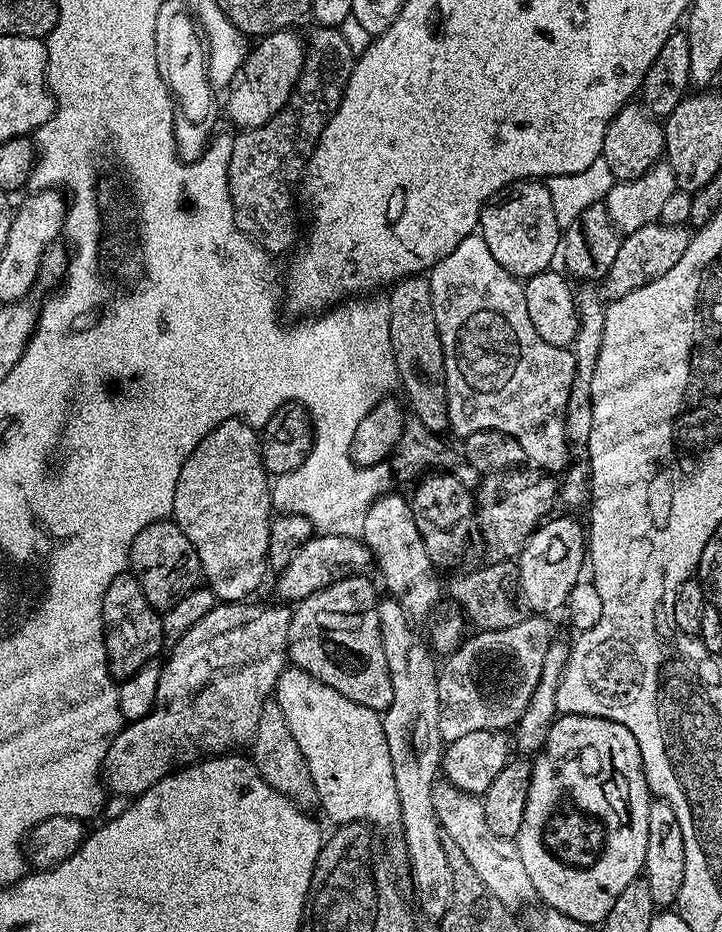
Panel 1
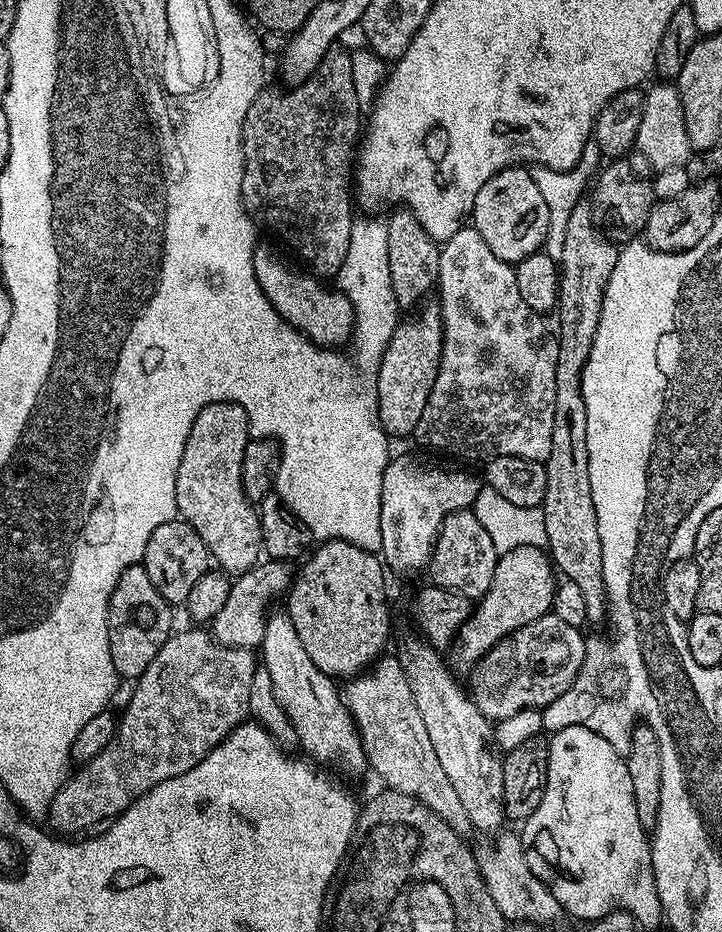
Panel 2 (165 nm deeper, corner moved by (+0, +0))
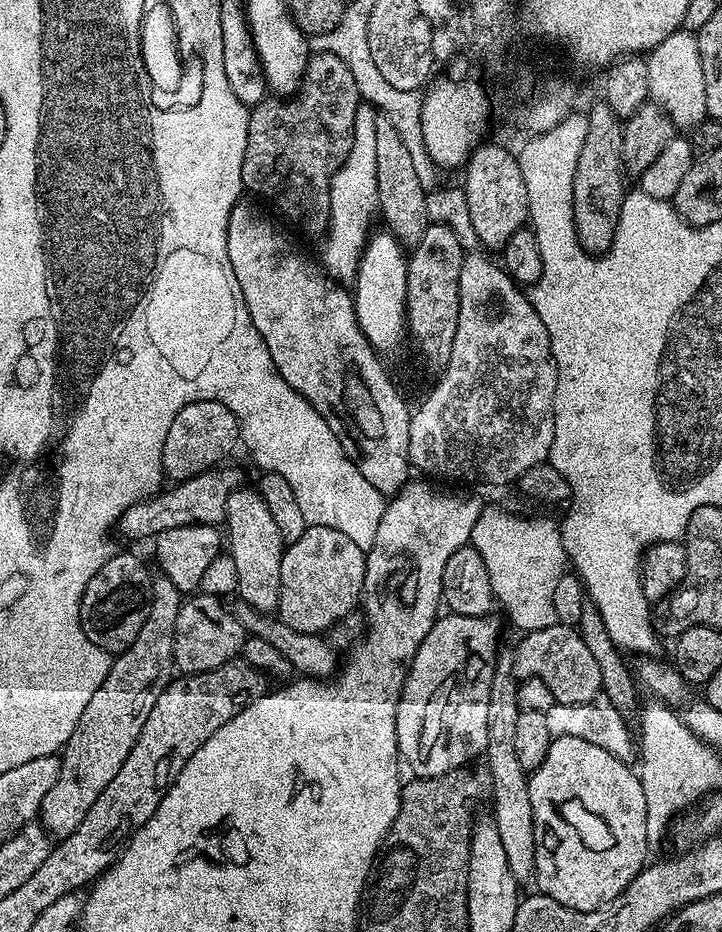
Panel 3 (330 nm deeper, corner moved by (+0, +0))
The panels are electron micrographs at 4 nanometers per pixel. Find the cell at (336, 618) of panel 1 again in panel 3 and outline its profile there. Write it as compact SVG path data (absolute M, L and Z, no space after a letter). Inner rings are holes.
M317 524L308 527L302 538L291 541L285 547L284 556L281 558L278 619L300 632L324 634L327 628L332 628L335 624L337 627L345 617L357 611L361 603L367 566L365 555L365 549L354 546L354 542L342 530Z

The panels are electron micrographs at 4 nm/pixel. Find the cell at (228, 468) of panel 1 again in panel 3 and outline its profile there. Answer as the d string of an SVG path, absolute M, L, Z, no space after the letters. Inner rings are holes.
M203 400L184 404L182 410L170 422L170 430L166 433L166 442L162 446L162 466L165 477L169 481L189 480L198 472L206 472L217 467L238 444L238 425L236 416L222 402Z

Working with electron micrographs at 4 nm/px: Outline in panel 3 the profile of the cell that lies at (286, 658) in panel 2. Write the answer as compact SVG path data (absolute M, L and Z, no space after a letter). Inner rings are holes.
M242 486L230 494L227 499L228 515L225 517L226 528L233 533L230 536L230 554L238 569L237 595L252 608L261 613L273 613L279 607L281 558L284 556L286 541L281 538L281 531L275 525L270 510L255 488Z

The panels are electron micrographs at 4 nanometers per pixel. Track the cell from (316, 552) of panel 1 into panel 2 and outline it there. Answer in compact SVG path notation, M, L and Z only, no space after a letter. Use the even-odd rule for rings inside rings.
M268 558L257 563L249 572L239 573L232 580L232 589L222 610L218 610L218 614L210 621L212 639L218 644L225 644L227 648L259 649L267 624L266 617L270 612L268 603L275 596L283 597L294 579L293 569L288 568L291 567L285 561Z

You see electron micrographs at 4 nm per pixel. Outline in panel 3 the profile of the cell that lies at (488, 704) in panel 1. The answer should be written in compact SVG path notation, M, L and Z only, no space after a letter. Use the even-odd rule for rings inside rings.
M556 623L546 629L525 632L520 638L520 645L511 653L513 670L520 680L546 682L558 704L591 704L601 695L600 667L575 627Z

